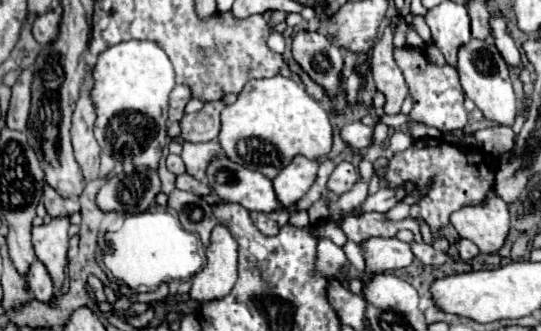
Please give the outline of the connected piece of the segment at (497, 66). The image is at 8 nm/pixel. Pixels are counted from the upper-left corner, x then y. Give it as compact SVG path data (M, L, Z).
M472 38L470 42L466 42L464 46L458 48L458 60L454 66L458 70L460 84L466 92L466 98L470 98L482 110L484 118L488 118L496 124L512 126L514 118L516 118L516 96L512 90L510 70L506 66L504 58L500 56L500 52L496 50L494 42Z

